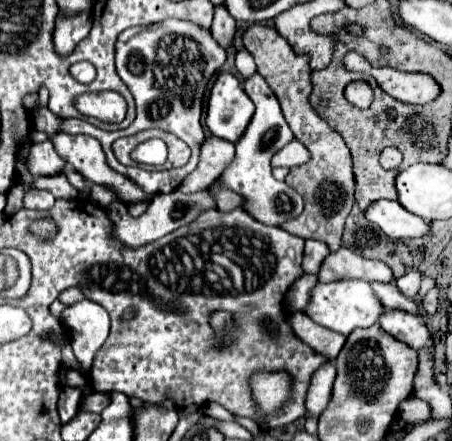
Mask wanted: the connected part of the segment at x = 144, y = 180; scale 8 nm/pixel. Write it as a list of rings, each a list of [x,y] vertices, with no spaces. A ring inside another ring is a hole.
[[[165,20],[157,26],[147,26],[147,28],[129,28],[119,34],[115,50],[117,50],[117,72],[131,90],[137,104],[137,118],[133,120],[133,124],[125,130],[105,132],[81,118],[57,118],[48,107],[41,107],[35,116],[35,130],[45,132],[49,140],[53,138],[53,134],[59,132],[93,136],[103,144],[103,150],[107,154],[107,164],[113,170],[125,174],[127,178],[133,178],[149,194],[173,192],[183,182],[183,178],[195,170],[199,162],[199,148],[205,140],[205,132],[201,126],[203,98],[211,78],[223,66],[227,54],[207,30],[195,26],[193,22],[183,22],[183,20]],[[155,66],[157,66],[157,76],[155,76]],[[157,78],[161,78],[161,88],[157,86]],[[149,128],[159,128],[181,138],[191,148],[189,164],[185,164],[183,168],[173,168],[169,172],[133,172],[133,168],[119,164],[111,150],[111,144],[117,138],[131,136]]]

